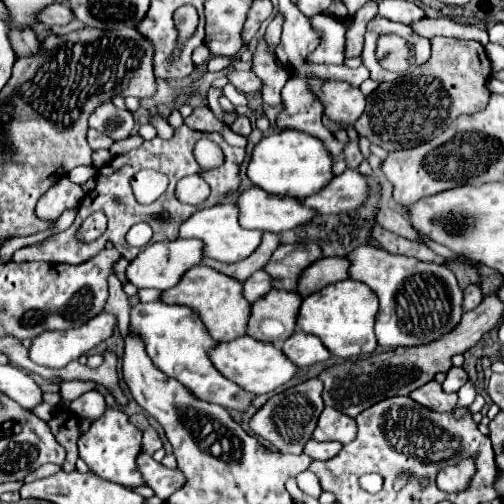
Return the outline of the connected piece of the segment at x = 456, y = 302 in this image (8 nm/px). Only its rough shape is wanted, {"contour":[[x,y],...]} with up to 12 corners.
{"contour":[[360,246],[350,278],[380,300],[384,350],[420,346],[462,318],[444,264]]}

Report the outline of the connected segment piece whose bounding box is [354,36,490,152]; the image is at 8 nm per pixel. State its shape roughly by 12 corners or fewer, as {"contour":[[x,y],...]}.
{"contour":[[442,36],[430,60],[368,94],[354,124],[388,152],[488,104],[480,42]]}

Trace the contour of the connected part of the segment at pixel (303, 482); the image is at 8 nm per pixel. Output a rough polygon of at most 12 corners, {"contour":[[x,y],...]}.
{"contour":[[308,470],[298,474],[302,492],[318,498],[322,492],[318,476]]}

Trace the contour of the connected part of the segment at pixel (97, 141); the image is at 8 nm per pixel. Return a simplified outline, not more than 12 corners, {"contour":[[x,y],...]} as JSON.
{"contour":[[92,128],[86,132],[90,148],[110,148],[110,136]]}

